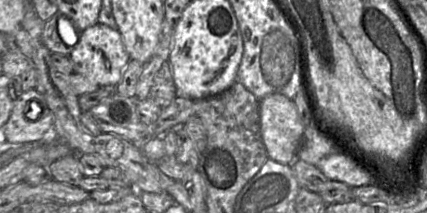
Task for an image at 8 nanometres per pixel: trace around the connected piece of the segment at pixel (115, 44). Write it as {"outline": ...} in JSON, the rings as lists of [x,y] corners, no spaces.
{"outline":[[[100,23],[80,32],[79,40],[68,57],[72,61],[74,72],[102,88],[115,88],[131,60],[119,31]]]}

